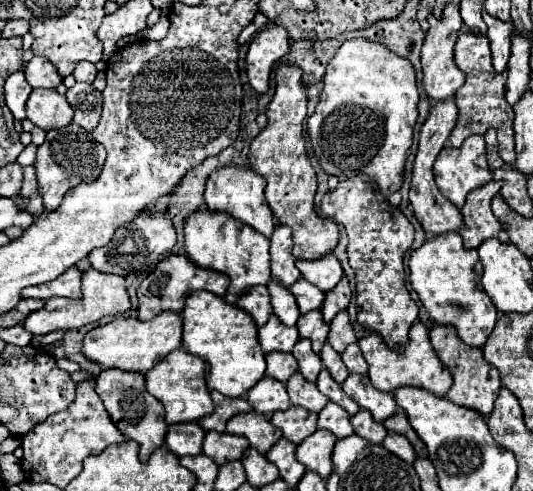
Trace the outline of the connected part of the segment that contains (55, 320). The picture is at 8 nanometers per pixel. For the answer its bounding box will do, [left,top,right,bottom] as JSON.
[24,267,130,335]

